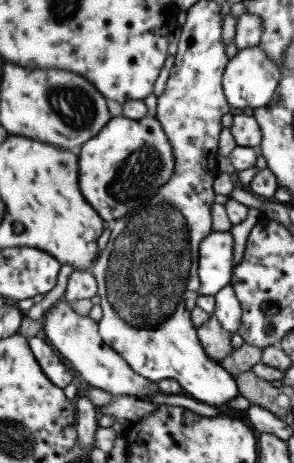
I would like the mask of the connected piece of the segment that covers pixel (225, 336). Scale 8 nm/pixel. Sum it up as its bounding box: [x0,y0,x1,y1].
[197,315,233,363]

